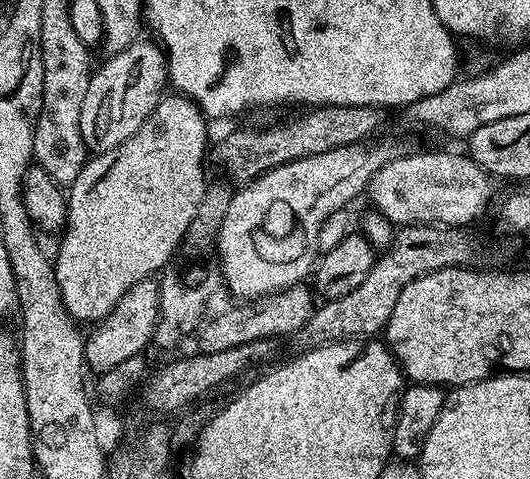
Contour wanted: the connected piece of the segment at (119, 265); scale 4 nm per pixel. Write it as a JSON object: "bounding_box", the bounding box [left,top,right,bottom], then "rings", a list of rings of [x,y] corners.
{"bounding_box":[52,94,208,322],"rings":[[[181,94],[163,95],[162,100],[156,106],[156,110],[152,110],[152,114],[148,114],[148,118],[144,118],[144,126],[140,126],[140,130],[136,130],[136,134],[132,134],[132,138],[120,142],[120,146],[116,146],[112,150],[91,155],[87,159],[86,165],[80,170],[80,174],[76,174],[76,182],[69,184],[66,227],[61,229],[62,241],[58,244],[58,257],[55,255],[52,263],[56,282],[60,286],[64,298],[64,306],[75,321],[90,320],[89,322],[97,322],[104,319],[112,310],[112,306],[116,306],[116,302],[120,302],[120,298],[124,298],[124,294],[128,294],[128,290],[132,290],[132,286],[136,286],[136,282],[151,279],[155,274],[161,273],[162,269],[173,261],[170,259],[176,256],[179,251],[179,244],[185,236],[185,231],[188,230],[189,223],[196,215],[197,207],[200,206],[200,200],[204,197],[208,183],[205,164],[205,160],[208,160],[206,124],[208,124],[207,117],[203,116],[198,105],[190,97]]]}

